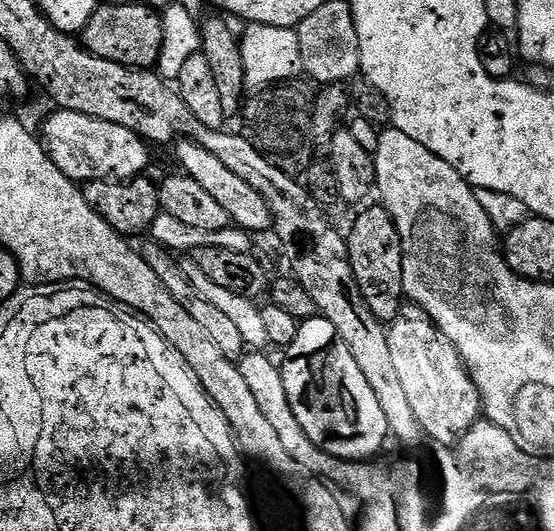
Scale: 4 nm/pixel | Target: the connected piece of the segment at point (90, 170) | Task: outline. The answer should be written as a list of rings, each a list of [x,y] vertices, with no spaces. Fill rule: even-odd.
[[[55,109],[53,113],[43,124],[40,138],[56,168],[60,168],[60,172],[71,182],[85,184],[110,179],[129,180],[147,173],[151,147],[136,132],[80,112]]]

